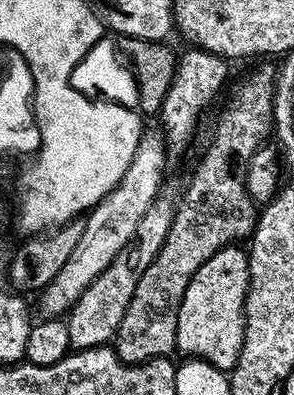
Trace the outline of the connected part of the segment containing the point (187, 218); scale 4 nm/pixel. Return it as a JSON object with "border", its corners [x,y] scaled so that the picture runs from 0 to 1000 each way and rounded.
{"border":[[[898,157],[888,172],[861,177],[847,192],[816,203],[816,215],[776,243],[748,296],[735,304],[735,327],[721,334],[721,357],[707,377],[684,395],[653,435],[653,458],[626,486],[619,504],[599,519],[599,539],[578,562],[578,592],[565,592],[565,613],[551,613],[551,633],[537,633],[537,653],[497,673],[497,694],[469,711],[469,727],[456,732],[456,754],[442,754],[442,775],[415,805],[415,815],[395,830],[388,878],[401,906],[432,922],[490,922],[500,911],[520,911],[541,901],[582,904],[599,891],[599,838],[605,835],[605,775],[619,775],[619,744],[633,744],[633,724],[646,724],[646,704],[673,694],[673,673],[741,633],[830,613],[854,600],[871,577],[878,519],[844,494],[844,473],[830,466],[830,441],[850,410],[850,400],[871,377],[915,352],[929,332],[925,319],[925,238],[932,230],[932,172],[922,159]]]}

